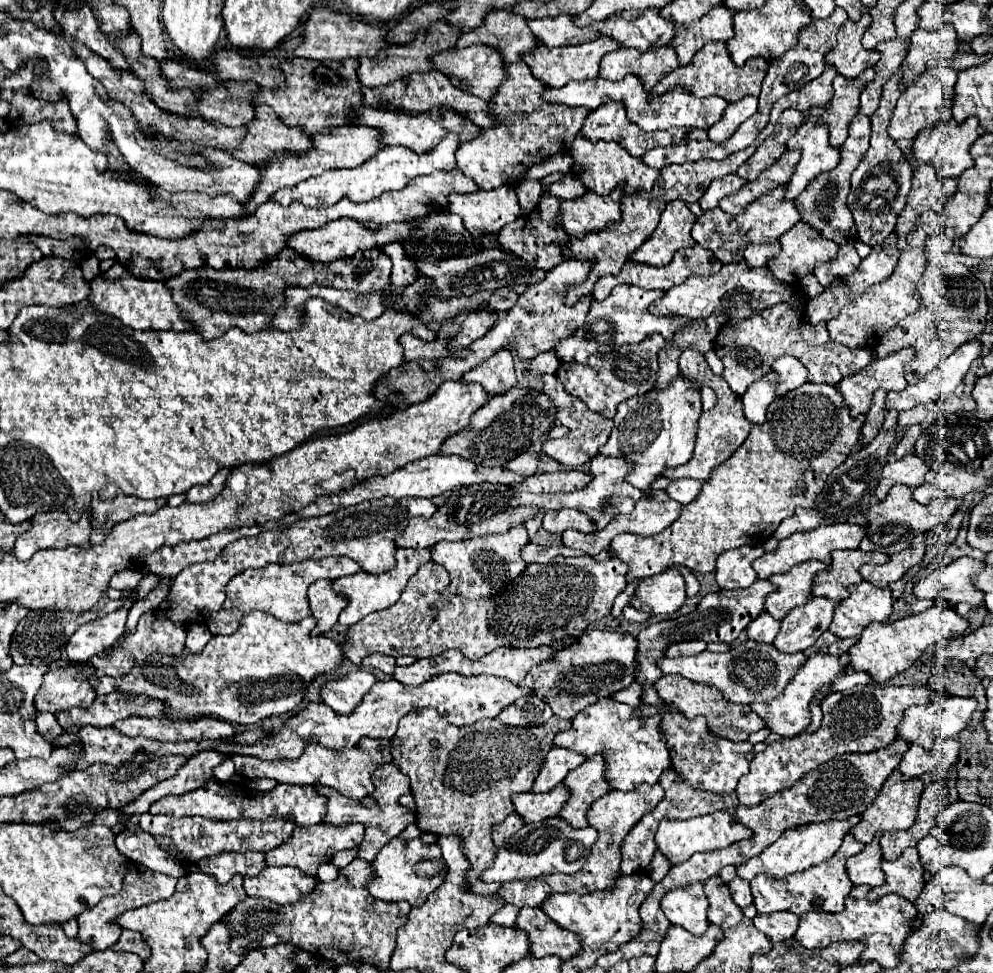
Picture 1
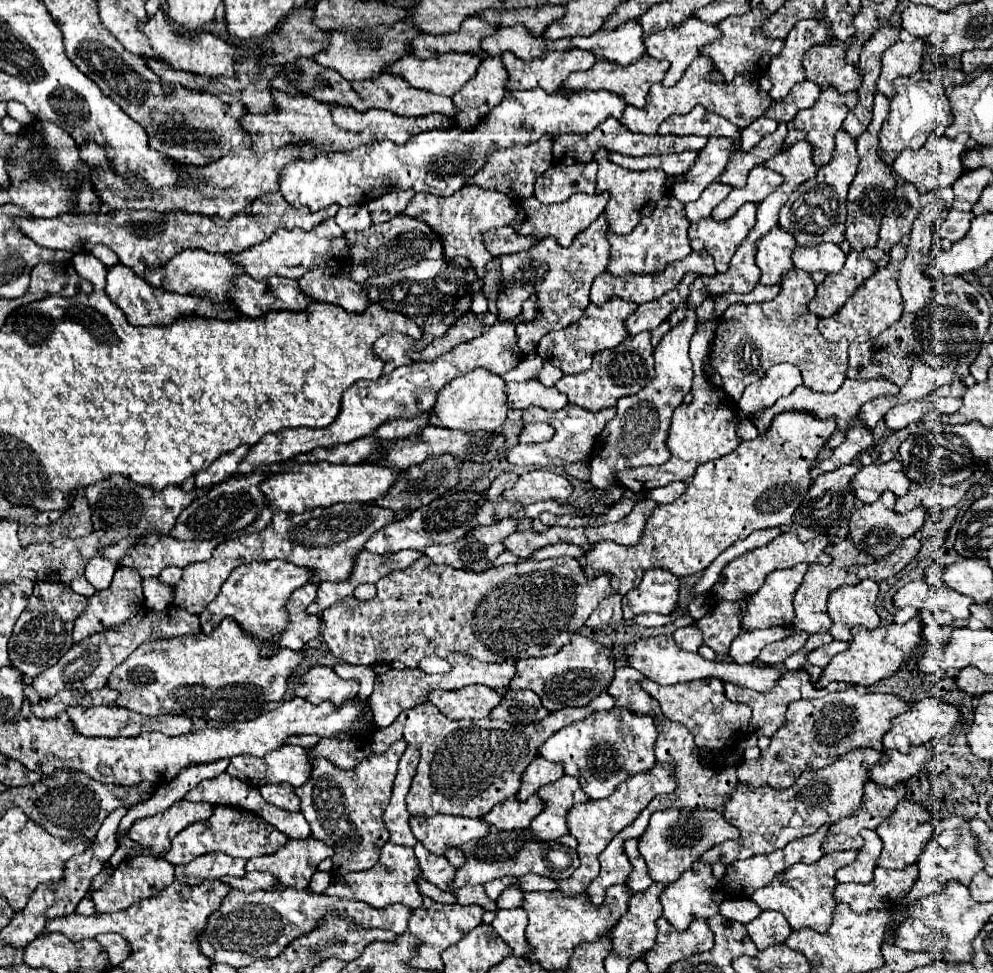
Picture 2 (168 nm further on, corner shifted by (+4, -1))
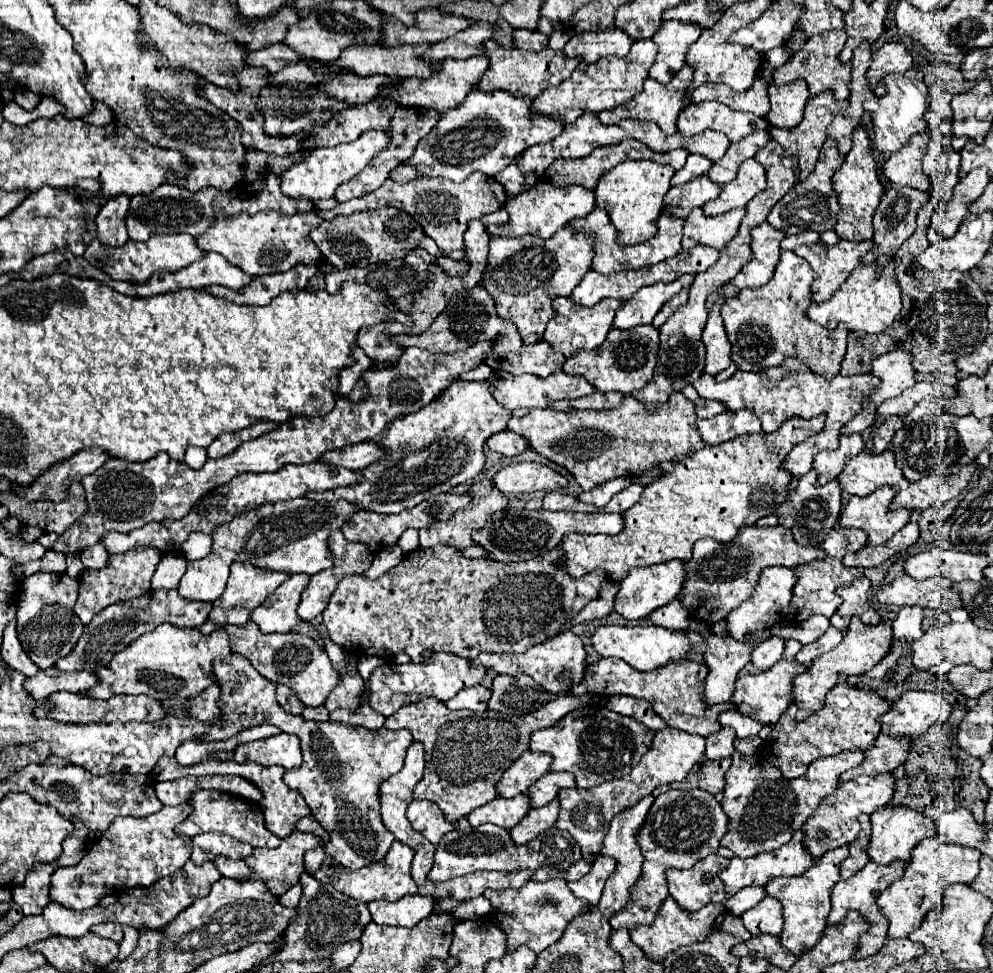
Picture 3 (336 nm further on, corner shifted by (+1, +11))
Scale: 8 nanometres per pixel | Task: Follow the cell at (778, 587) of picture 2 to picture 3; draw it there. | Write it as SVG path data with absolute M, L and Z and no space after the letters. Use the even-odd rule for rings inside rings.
M768 567L762 571L754 593L748 601L744 601L738 609L730 611L726 617L726 631L730 637L734 637L736 641L742 641L748 633L760 631L760 629L772 629L774 625L778 625L786 615L788 615L788 603L792 599L792 587L796 583L796 575L794 569L788 567Z

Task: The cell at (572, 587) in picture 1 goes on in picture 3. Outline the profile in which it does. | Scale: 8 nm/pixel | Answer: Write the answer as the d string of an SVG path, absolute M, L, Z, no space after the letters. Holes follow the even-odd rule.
M430 547L416 549L406 553L404 559L386 571L376 581L364 575L348 575L344 577L322 617L328 627L330 639L340 645L344 651L352 655L376 655L388 657L396 653L408 653L413 663L424 661L424 651L444 651L454 653L464 659L474 659L480 653L520 653L530 645L542 643L544 639L552 639L558 635L562 625L576 617L580 609L590 603L600 589L606 573L596 569L580 579L572 579L560 569L562 549L554 547L552 551L520 563L496 563L488 559L466 559L456 549Z

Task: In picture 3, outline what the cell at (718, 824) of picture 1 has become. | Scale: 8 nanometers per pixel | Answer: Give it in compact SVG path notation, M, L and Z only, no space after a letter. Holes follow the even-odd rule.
M666 791L656 797L650 807L644 825L640 827L636 841L644 855L642 875L630 889L630 899L622 911L612 915L612 929L624 927L634 929L636 925L650 925L660 903L668 897L668 883L664 871L670 867L690 869L694 863L706 859L708 853L716 853L720 847L720 839L728 829L728 819L720 807L720 803L706 791Z

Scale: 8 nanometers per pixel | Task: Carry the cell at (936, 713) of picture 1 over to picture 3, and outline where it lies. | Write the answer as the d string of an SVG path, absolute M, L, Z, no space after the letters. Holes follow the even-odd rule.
M906 691L892 709L880 717L882 733L892 737L918 737L934 723L944 723L952 713L952 705L930 691Z

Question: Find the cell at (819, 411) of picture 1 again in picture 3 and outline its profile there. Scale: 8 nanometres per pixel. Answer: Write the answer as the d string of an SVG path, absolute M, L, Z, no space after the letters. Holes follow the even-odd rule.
M824 415L814 419L788 419L778 431L774 433L758 433L758 435L742 435L736 439L730 439L722 445L704 445L702 449L694 451L692 455L682 457L676 461L674 469L654 479L650 485L644 487L640 501L622 513L624 517L624 529L618 535L580 535L580 533L568 533L564 535L560 547L564 551L564 559L560 567L576 577L582 577L590 573L592 569L604 569L608 579L622 581L630 569L664 563L670 559L690 561L692 559L692 545L702 539L710 537L720 543L732 541L742 525L754 525L758 519L776 513L776 509L786 501L788 497L788 485L792 481L790 473L780 469L782 461L790 453L790 449L804 439L816 435L824 427Z

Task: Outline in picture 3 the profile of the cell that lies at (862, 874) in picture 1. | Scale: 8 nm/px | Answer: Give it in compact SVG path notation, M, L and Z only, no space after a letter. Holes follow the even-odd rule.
M860 815L860 835L848 845L850 849L850 855L848 859L842 863L842 869L840 869L840 875L842 879L848 879L852 877L856 871L860 871L866 863L868 863L868 853L866 853L866 847L868 847L868 841L870 841L870 817L868 815Z

